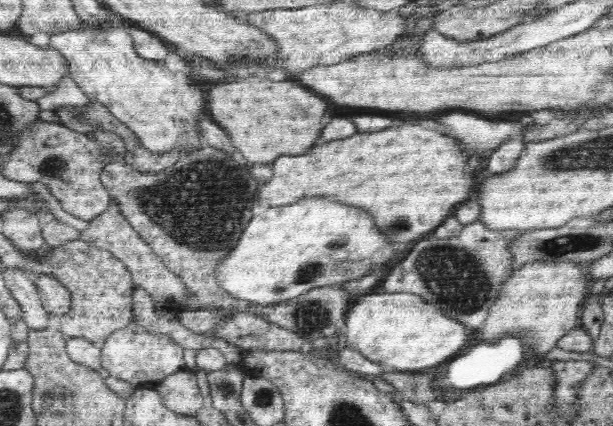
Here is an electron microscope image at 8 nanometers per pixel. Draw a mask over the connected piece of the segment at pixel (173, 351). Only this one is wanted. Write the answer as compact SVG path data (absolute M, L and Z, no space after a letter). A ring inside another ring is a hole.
M132 319L129 324L104 339L101 364L109 371L110 376L126 380L138 388L153 388L167 376L186 370L183 350L182 346L173 342L168 336L149 333Z

